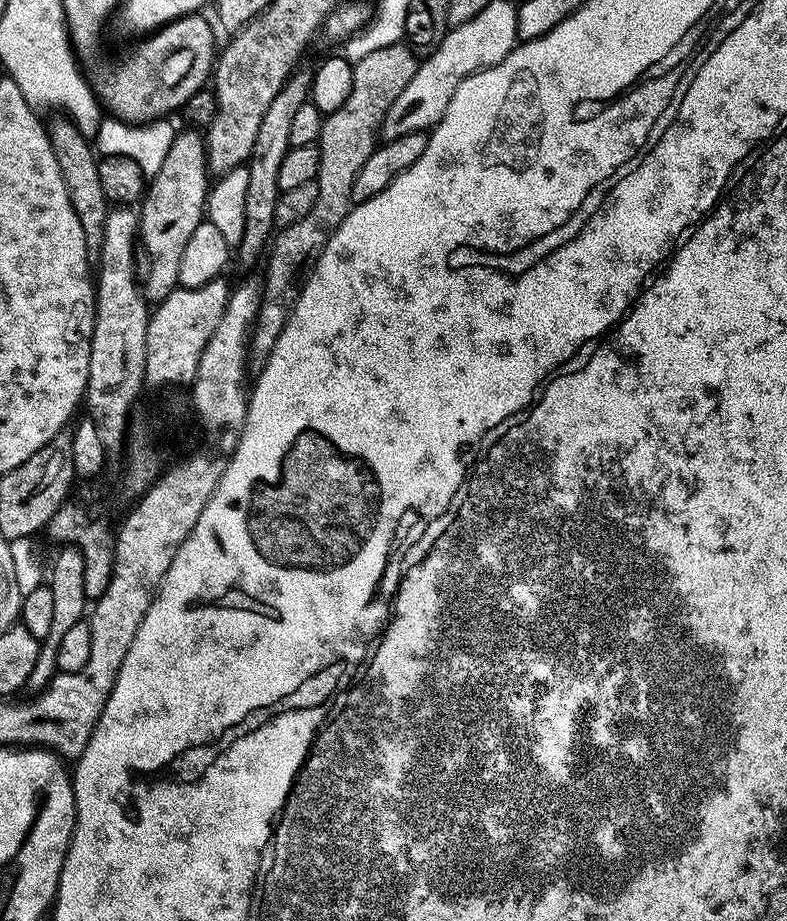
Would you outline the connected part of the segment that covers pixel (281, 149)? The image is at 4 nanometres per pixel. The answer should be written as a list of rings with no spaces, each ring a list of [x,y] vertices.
[[[304,66],[297,67],[282,86],[282,90],[274,94],[274,102],[270,102],[270,110],[266,110],[262,125],[258,128],[254,150],[246,166],[250,179],[246,190],[245,229],[242,232],[242,242],[236,248],[239,258],[246,266],[250,265],[261,251],[261,254],[265,251],[275,229],[274,209],[280,193],[277,186],[278,169],[290,149],[289,140],[294,113],[303,104],[309,103],[311,95],[312,72],[304,69]]]

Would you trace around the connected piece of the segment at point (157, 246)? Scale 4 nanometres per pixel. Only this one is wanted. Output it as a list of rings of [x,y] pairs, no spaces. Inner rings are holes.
[[[177,131],[162,168],[151,177],[138,208],[138,244],[142,249],[143,263],[144,260],[148,263],[148,269],[145,272],[143,269],[142,272],[142,291],[144,299],[153,305],[162,303],[180,284],[179,268],[182,266],[186,244],[193,237],[194,230],[206,220],[209,187],[210,173],[208,159],[204,153],[203,135],[199,131],[197,133]]]

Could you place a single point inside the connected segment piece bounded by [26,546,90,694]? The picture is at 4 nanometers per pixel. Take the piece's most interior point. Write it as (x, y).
(69, 582)

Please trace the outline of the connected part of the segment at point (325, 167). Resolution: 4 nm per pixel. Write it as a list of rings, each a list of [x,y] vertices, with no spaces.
[[[401,42],[382,46],[382,50],[374,50],[352,65],[354,86],[350,86],[350,95],[346,97],[346,102],[342,102],[342,106],[338,106],[338,110],[325,115],[318,141],[320,161],[315,178],[318,202],[311,208],[310,214],[306,214],[306,218],[280,228],[271,241],[267,253],[268,265],[264,268],[264,276],[262,275],[260,309],[248,337],[249,369],[259,370],[268,361],[268,355],[274,350],[286,326],[288,315],[304,289],[308,273],[312,271],[338,226],[342,226],[342,222],[352,211],[354,178],[358,178],[358,170],[362,170],[366,158],[370,158],[370,154],[376,149],[386,110],[394,106],[394,98],[398,98],[398,94],[406,90],[410,78],[414,78],[417,63],[417,53],[407,43]]]

